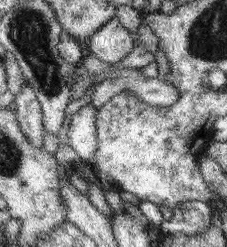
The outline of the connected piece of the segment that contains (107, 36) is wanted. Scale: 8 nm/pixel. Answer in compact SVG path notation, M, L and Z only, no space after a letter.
M114 17L83 44L90 50L90 54L105 63L114 65L134 48L134 42L133 34L121 26Z

